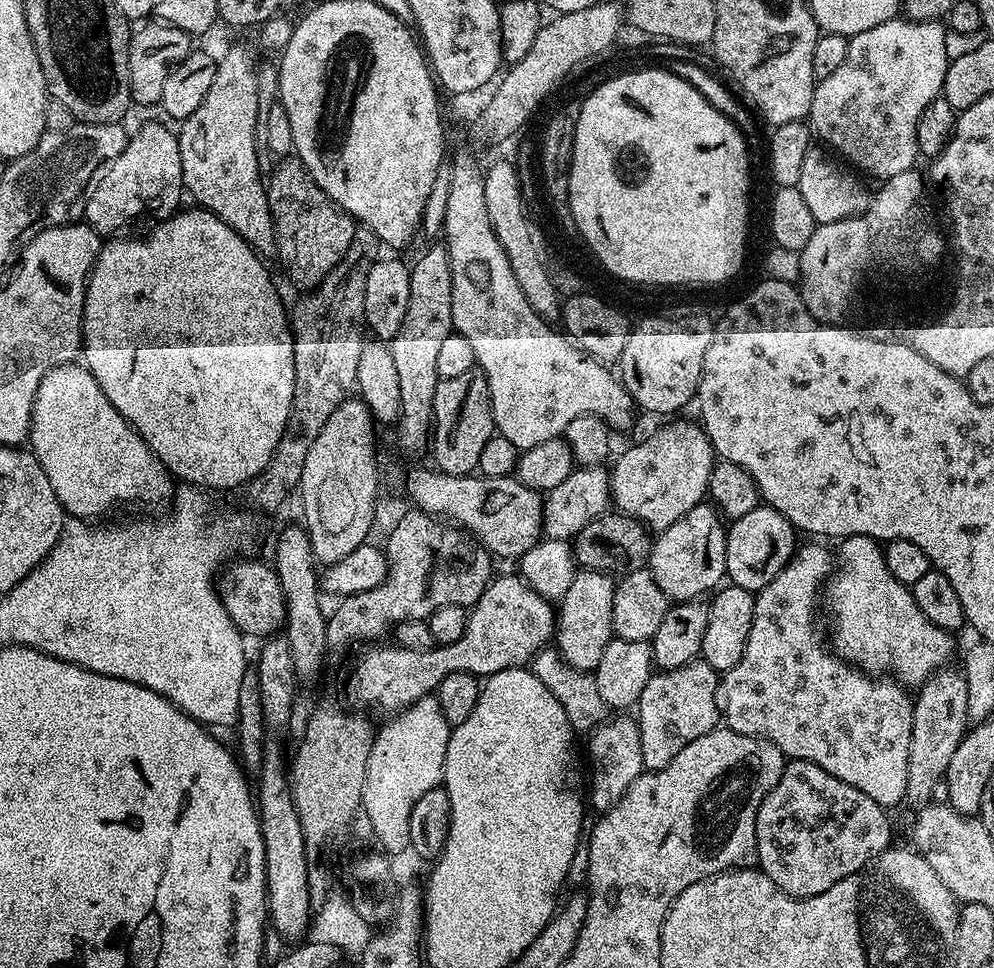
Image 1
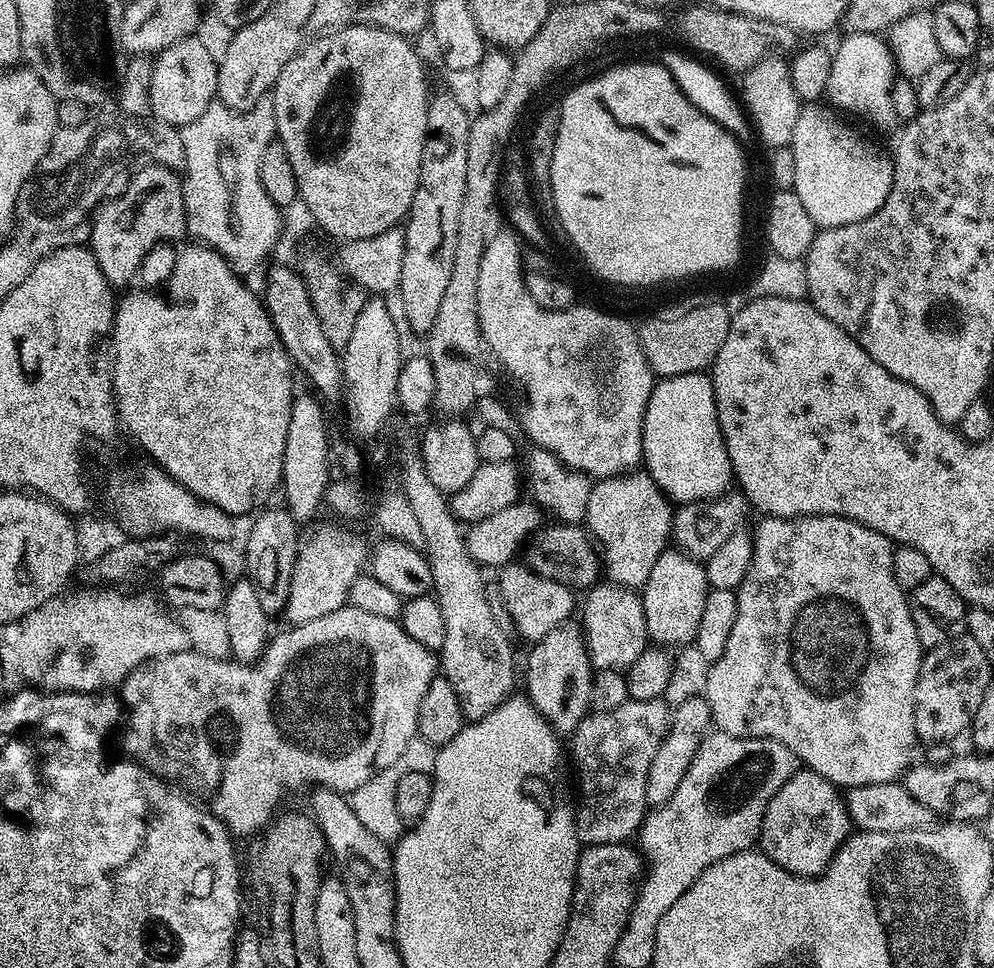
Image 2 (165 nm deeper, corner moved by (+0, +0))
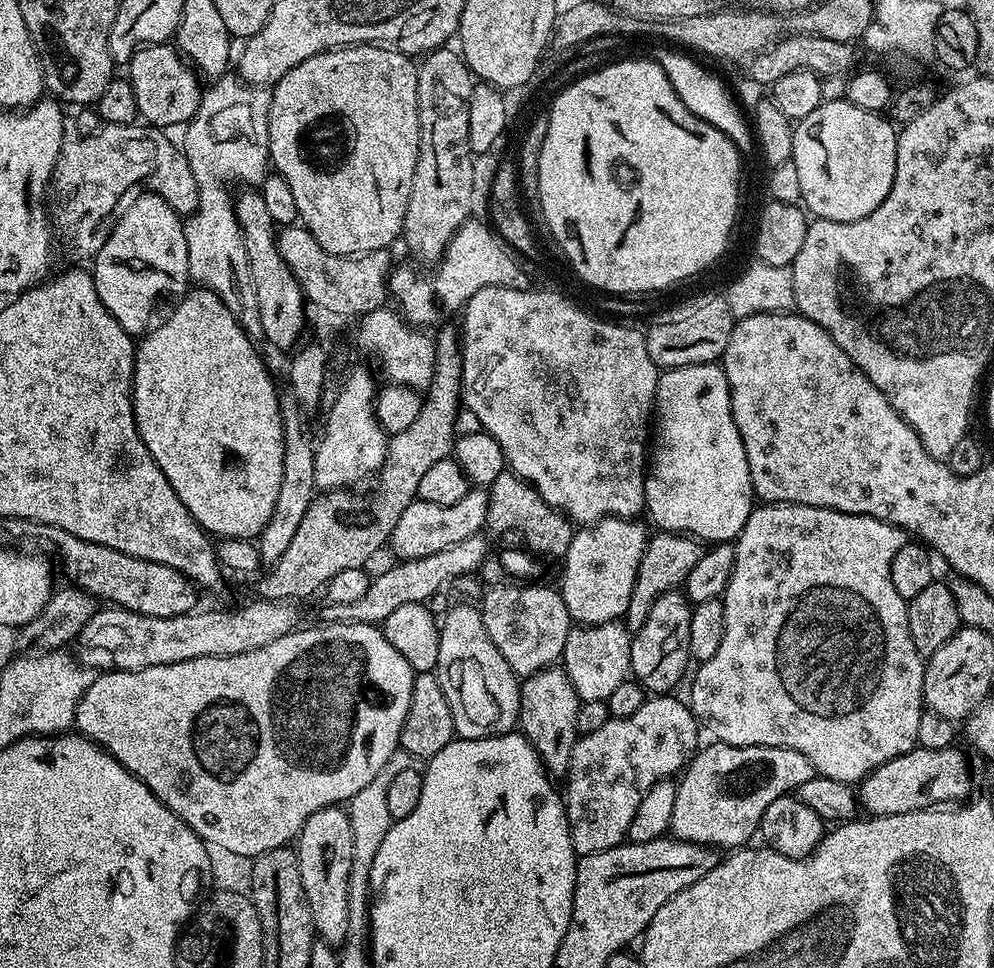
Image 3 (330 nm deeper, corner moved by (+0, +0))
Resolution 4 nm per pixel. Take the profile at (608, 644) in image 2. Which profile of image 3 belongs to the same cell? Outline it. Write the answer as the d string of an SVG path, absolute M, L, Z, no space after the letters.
M620 622L569 627L562 667L581 701L602 700L606 702L610 694L614 694L618 685L623 680L629 679L632 666L630 662L632 639L627 627Z

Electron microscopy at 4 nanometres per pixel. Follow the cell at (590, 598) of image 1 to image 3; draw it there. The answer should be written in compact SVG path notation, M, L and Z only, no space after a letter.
M560 666L544 668L527 677L520 685L519 731L532 743L533 750L540 755L544 769L553 777L567 777L571 769L572 747L578 739L576 723L581 703L570 678Z

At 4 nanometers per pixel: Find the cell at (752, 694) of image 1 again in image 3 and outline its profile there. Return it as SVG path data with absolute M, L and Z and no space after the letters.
M768 502L763 506L753 507L746 526L734 541L734 568L722 597L726 614L726 634L722 634L722 646L718 646L714 658L703 661L697 667L700 669L692 680L692 715L712 727L712 732L716 735L713 737L719 743L733 744L739 748L770 746L798 750L816 767L819 775L828 776L831 780L841 780L846 785L863 780L878 766L917 747L918 722L921 712L926 708L925 661L918 650L914 650L914 642L910 638L908 601L902 598L902 594L898 594L898 590L894 590L894 582L890 582L890 562L894 562L894 554L898 554L898 550L902 550L902 546L909 543L909 540L909 533L905 529L876 516L855 516L833 508L805 504Z

